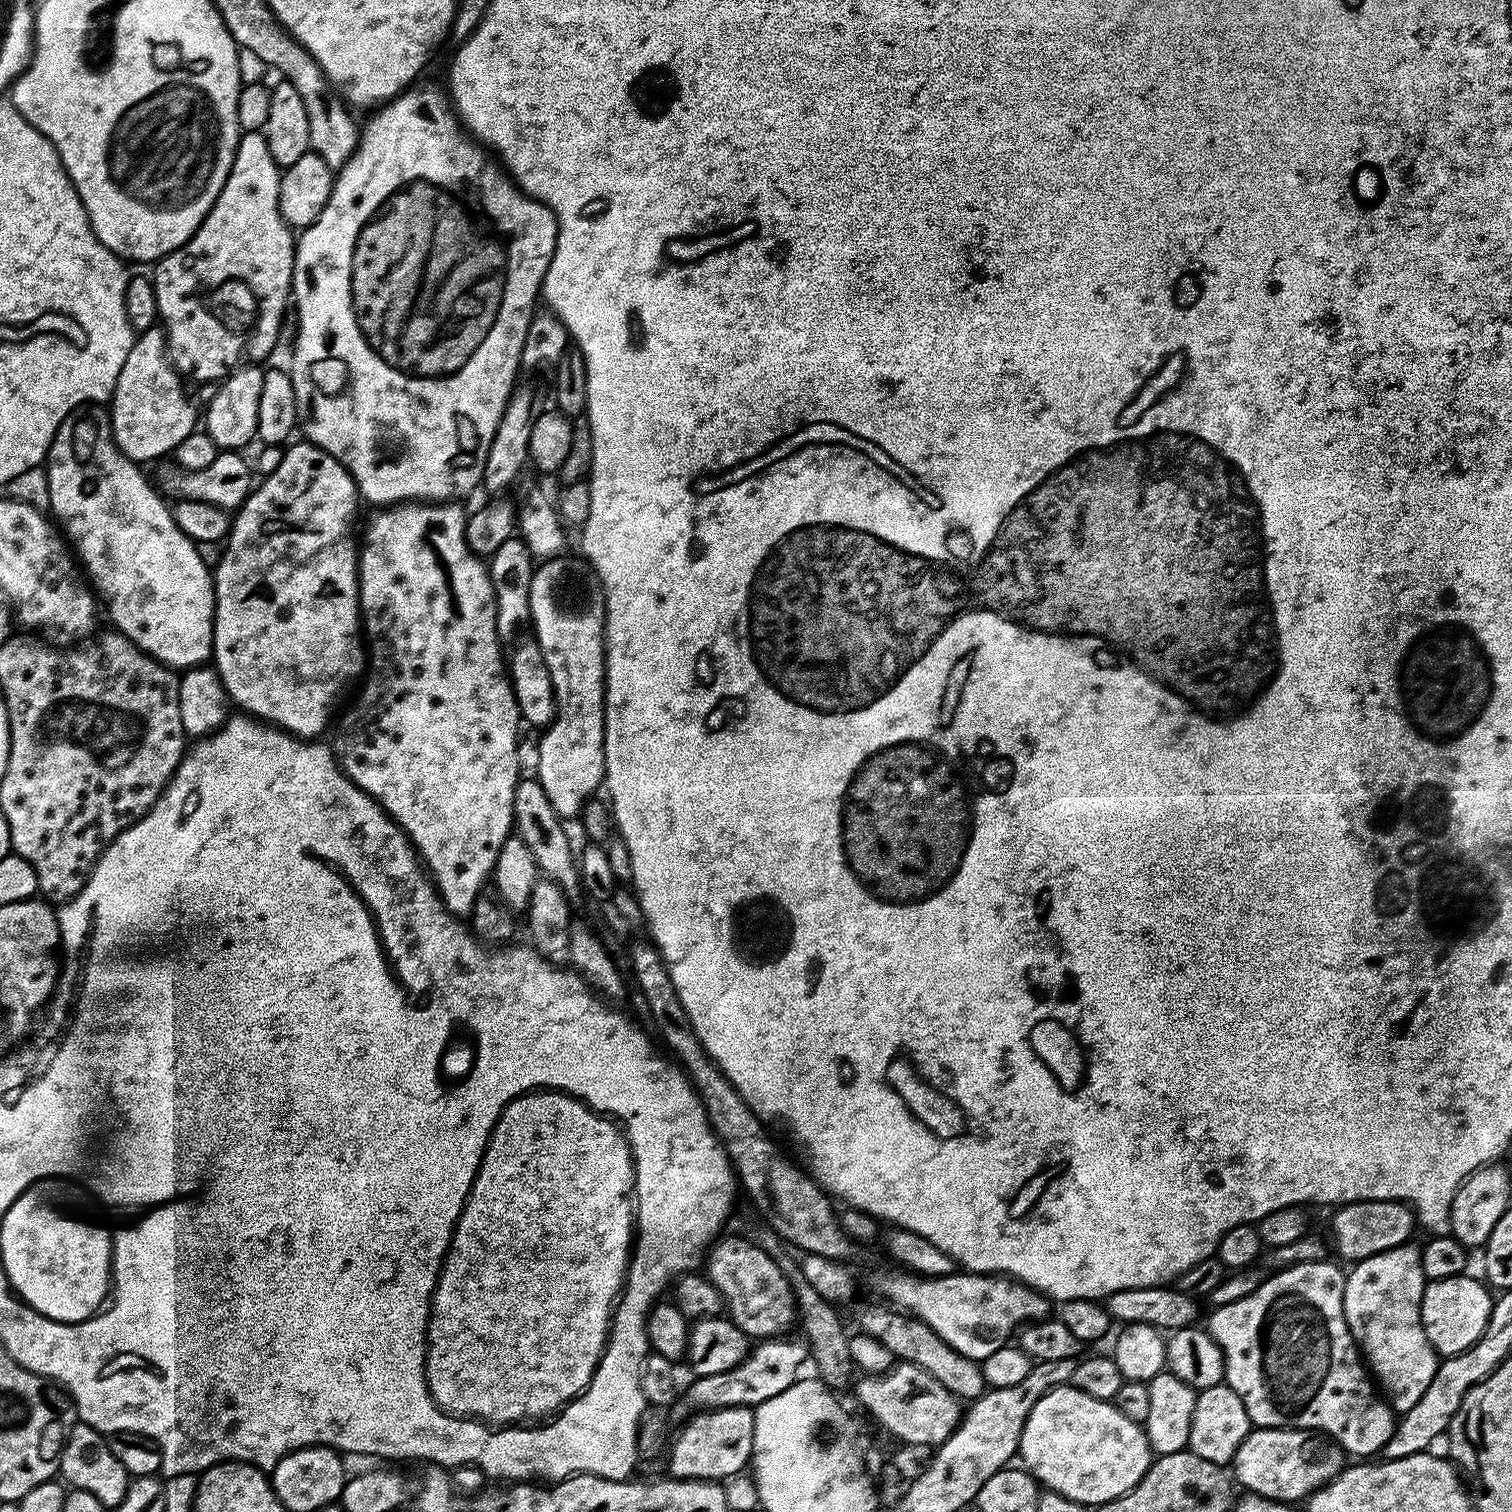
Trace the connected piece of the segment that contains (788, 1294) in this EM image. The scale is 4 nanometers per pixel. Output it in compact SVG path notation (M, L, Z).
M724 1234L713 1243L706 1253L706 1275L708 1281L720 1292L720 1299L726 1309L726 1316L737 1324L749 1338L780 1338L792 1323L797 1323L796 1298L792 1293L790 1282L786 1280L778 1263L774 1258L766 1254L751 1239L743 1240L740 1236L728 1236Z

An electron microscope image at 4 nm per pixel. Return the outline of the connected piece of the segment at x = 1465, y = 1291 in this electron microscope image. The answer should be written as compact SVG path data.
M1468 1275L1428 1280L1424 1286L1420 1303L1420 1321L1430 1346L1444 1358L1474 1346L1474 1342L1478 1342L1478 1338L1486 1330L1492 1313L1493 1293L1479 1279L1476 1281L1474 1277Z

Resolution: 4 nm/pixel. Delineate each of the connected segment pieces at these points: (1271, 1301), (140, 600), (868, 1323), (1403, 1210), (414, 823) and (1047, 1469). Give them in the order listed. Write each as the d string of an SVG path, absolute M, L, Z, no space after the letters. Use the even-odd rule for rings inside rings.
M1308 1260L1305 1264L1299 1262L1291 1266L1273 1271L1269 1280L1264 1280L1253 1292L1245 1296L1237 1295L1229 1304L1211 1309L1212 1317L1206 1323L1206 1331L1218 1342L1224 1355L1224 1380L1228 1387L1242 1398L1242 1406L1246 1406L1246 1414L1258 1428L1310 1428L1313 1432L1322 1432L1332 1437L1345 1453L1352 1458L1372 1458L1375 1454L1383 1453L1386 1442L1396 1433L1397 1413L1393 1412L1391 1404L1378 1391L1362 1353L1356 1347L1350 1326L1344 1317L1344 1278L1345 1269L1339 1263L1331 1264L1328 1260Z
M86 404L83 408L76 408L72 411L71 414L67 416L67 418L62 422L62 426L58 426L58 430L54 434L54 438L52 439L52 445L50 446L50 450L48 451L48 455L46 457L46 469L48 468L48 504L52 507L51 515L54 517L55 523L59 525L62 529L63 535L66 537L67 543L70 545L71 551L74 553L75 559L79 561L82 565L83 571L87 573L90 577L90 584L93 589L98 593L99 599L101 601L104 600L108 603L108 616L112 619L111 627L115 629L117 632L121 632L123 636L125 636L130 642L134 642L141 650L143 650L146 655L152 656L155 658L159 664L164 664L170 669L173 670L187 670L189 668L198 668L201 667L205 663L204 660L213 655L212 651L212 626L214 623L214 613L216 610L216 593L214 591L214 576L213 573L209 570L209 568L203 564L202 559L199 558L198 550L196 549L196 541L191 540L191 538L186 535L185 532L181 528L179 528L176 524L176 520L172 517L172 508L170 507L169 501L165 499L163 495L154 487L153 481L151 479L148 480L144 477L144 472L139 463L137 461L131 460L129 456L126 454L122 454L120 452L120 448L114 442L114 434L112 433L112 417L110 415L109 409L107 407L98 405L98 404Z
M882 1306L858 1307L854 1312L854 1318L860 1326L859 1331L863 1335L882 1342L895 1359L907 1364L916 1364L926 1370L961 1401L971 1402L985 1392L984 1376L981 1374L977 1361L958 1354L917 1318L892 1308L889 1309Z
M1355 1200L1335 1209L1332 1216L1332 1244L1341 1261L1365 1260L1374 1254L1394 1250L1409 1243L1412 1231L1417 1231L1416 1213L1403 1200Z
M401 502L377 511L380 513L369 522L364 540L362 536L362 543L358 548L358 559L362 632L366 637L370 663L366 668L364 689L361 690L356 705L341 718L340 725L336 728L336 737L330 740L330 747L340 762L341 772L349 776L367 796L377 800L384 813L408 835L408 841L416 849L449 912L457 918L464 918L471 913L480 893L485 891L498 862L498 850L514 828L515 790L522 779L516 735L522 729L522 721L512 682L506 671L506 656L505 653L500 653L502 641L496 632L496 595L488 565L468 548L468 516L460 507L456 502Z
M1061 1386L1052 1388L1044 1396L1040 1397L1037 1404L1030 1410L1029 1416L1026 1418L1024 1429L1021 1432L1020 1447L1018 1451L1019 1459L1024 1459L1023 1467L1031 1473L1033 1479L1039 1482L1045 1489L1057 1492L1058 1495L1064 1495L1066 1499L1083 1506L1099 1506L1110 1502L1114 1498L1118 1498L1122 1494L1126 1494L1134 1486L1138 1486L1138 1482L1146 1474L1146 1470L1152 1464L1154 1453L1151 1446L1148 1445L1148 1436L1144 1432L1141 1425L1130 1422L1130 1418L1126 1418L1126 1414L1122 1414L1122 1410L1118 1410L1115 1403L1099 1400L1098 1398L1090 1398L1090 1394L1082 1394L1082 1390L1071 1386Z

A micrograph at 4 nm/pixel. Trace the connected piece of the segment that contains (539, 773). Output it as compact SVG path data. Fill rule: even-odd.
M553 558L543 561L533 571L532 581L530 582L530 624L534 629L534 635L538 646L542 650L542 654L546 658L546 667L550 670L550 682L554 682L554 698L556 699L556 719L543 729L540 745L537 746L536 752L536 772L535 779L540 781L542 790L546 792L546 796L560 818L572 816L579 817L580 811L583 810L585 804L597 795L596 791L601 791L604 779L604 593L597 581L591 575L584 576L584 572L572 560L564 560L565 558Z

